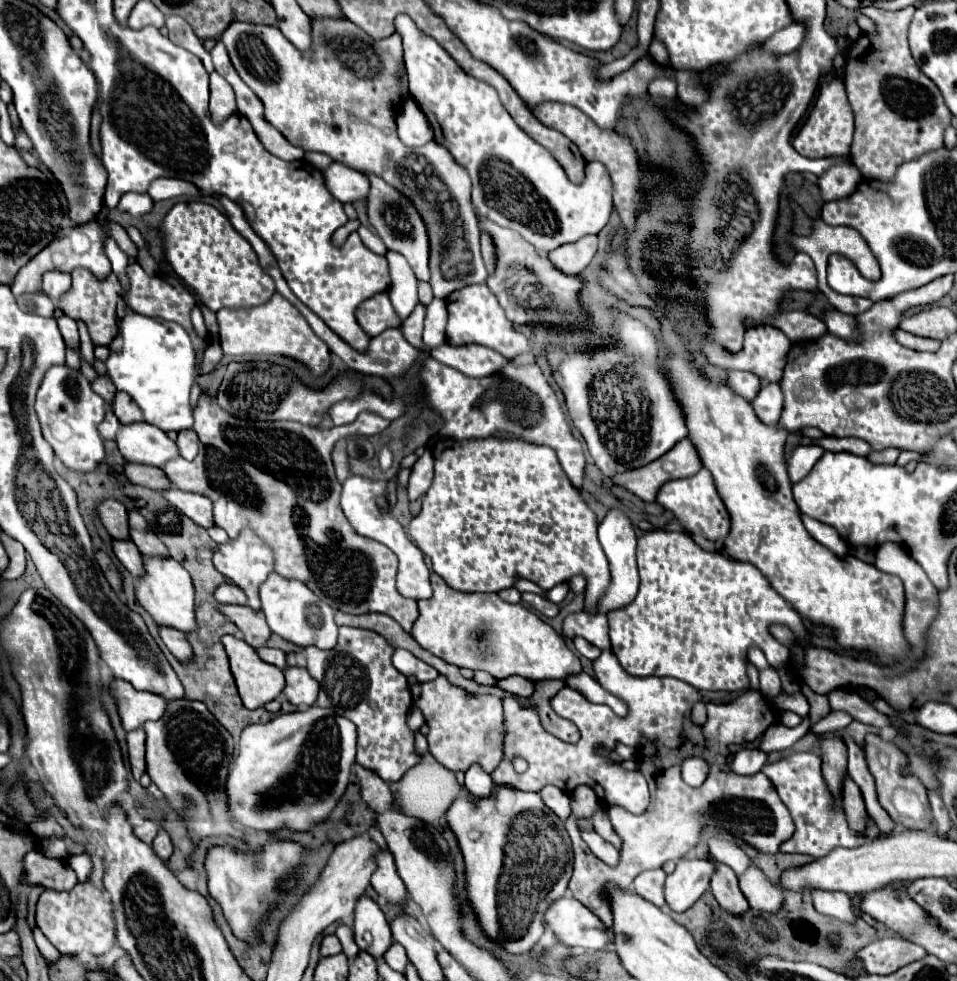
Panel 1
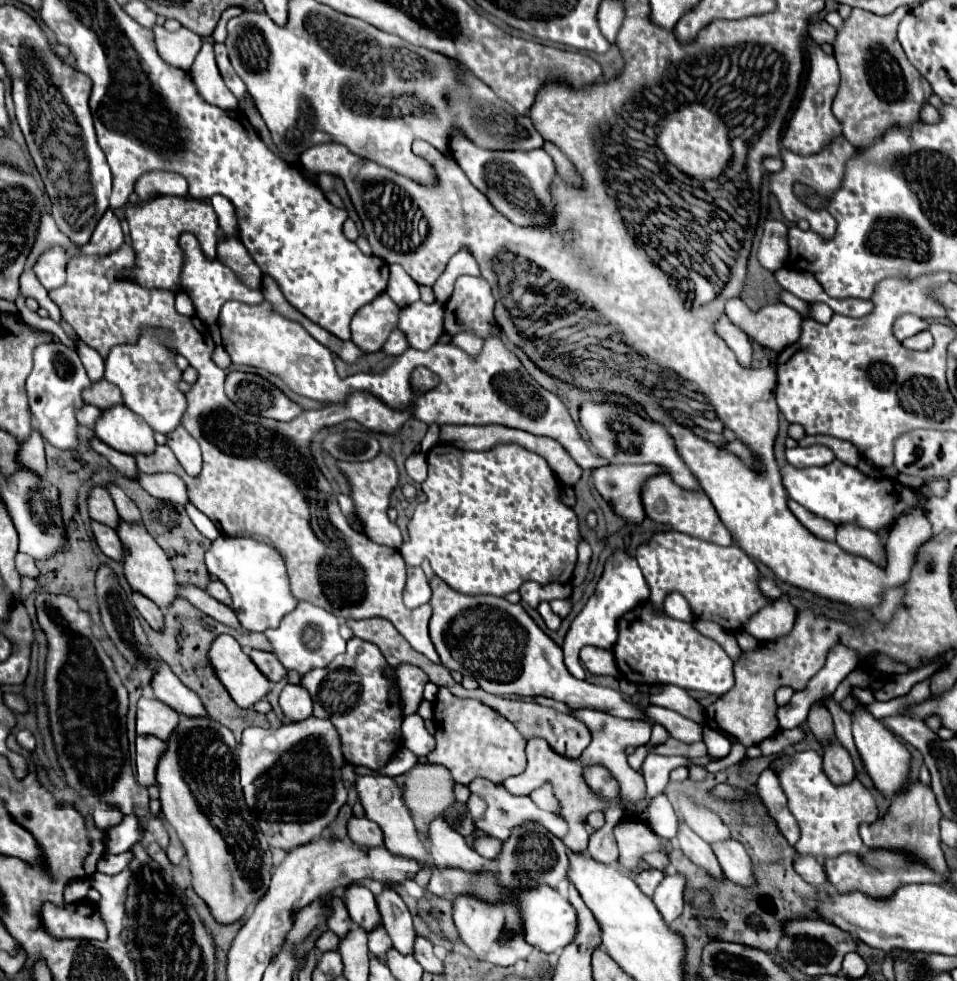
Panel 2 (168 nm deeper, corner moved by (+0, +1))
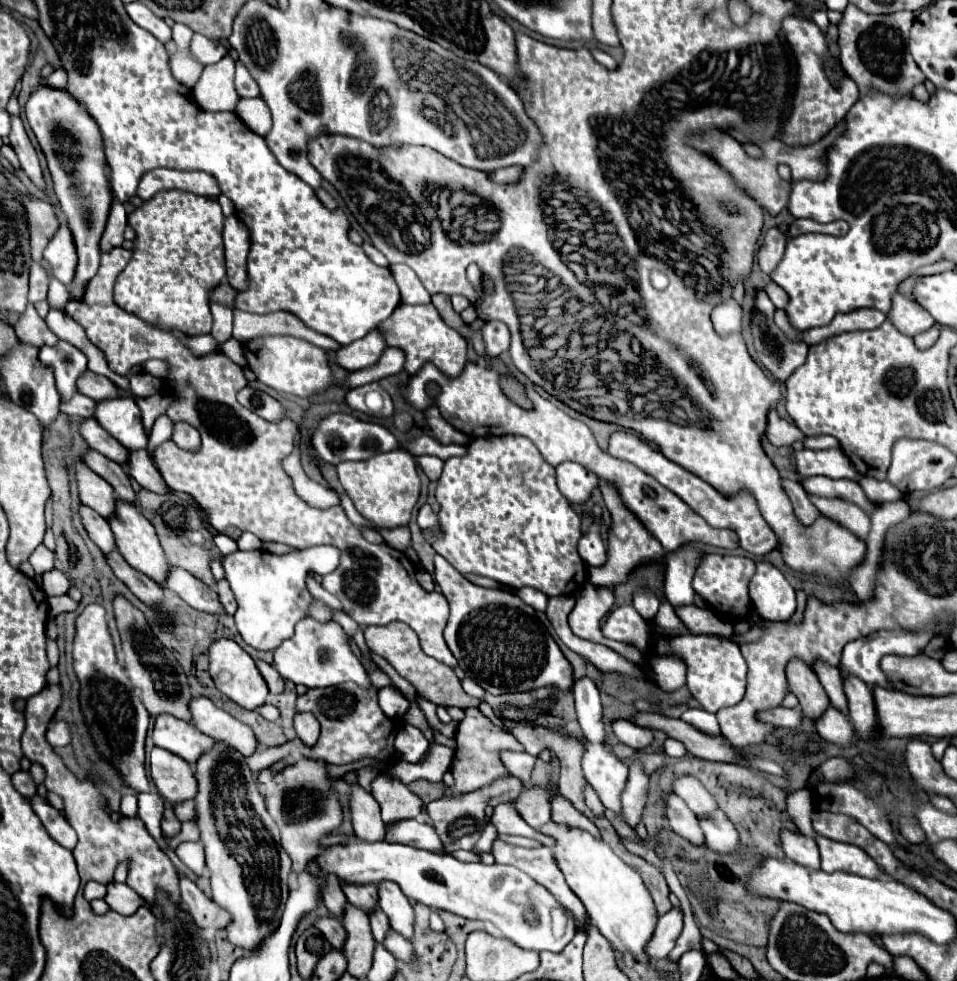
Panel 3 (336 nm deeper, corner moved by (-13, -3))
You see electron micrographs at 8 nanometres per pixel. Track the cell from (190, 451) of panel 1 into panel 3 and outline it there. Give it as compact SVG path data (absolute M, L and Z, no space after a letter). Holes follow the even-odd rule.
M175 423L171 439L181 449L187 449L187 451L197 451L199 449L199 431L195 427L191 427L189 423Z

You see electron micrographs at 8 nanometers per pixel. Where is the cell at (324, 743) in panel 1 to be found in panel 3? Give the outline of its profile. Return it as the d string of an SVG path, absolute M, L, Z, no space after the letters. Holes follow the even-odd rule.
M301 759L293 767L285 767L281 773L273 775L271 769L259 771L261 793L267 801L267 811L275 819L281 831L281 845L293 861L293 871L301 873L309 859L317 857L319 845L317 841L327 835L329 831L337 829L343 821L341 805L337 801L337 791L329 785L325 763Z

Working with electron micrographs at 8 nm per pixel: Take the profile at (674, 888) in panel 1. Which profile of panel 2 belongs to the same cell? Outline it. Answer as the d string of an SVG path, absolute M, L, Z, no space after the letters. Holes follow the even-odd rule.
M670 873L662 879L658 885L652 901L656 903L658 911L662 913L666 923L672 923L684 909L684 887L686 887L686 875Z

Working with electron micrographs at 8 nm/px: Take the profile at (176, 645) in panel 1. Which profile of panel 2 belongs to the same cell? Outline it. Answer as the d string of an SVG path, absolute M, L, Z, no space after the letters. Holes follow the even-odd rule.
M134 593L134 607L138 609L138 613L148 621L148 625L156 631L160 631L160 627L164 627L164 615L162 611L150 601L146 599L144 595L140 593Z

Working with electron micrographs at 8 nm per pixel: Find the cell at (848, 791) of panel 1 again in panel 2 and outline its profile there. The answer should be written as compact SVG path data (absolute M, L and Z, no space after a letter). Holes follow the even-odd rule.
M838 741L824 747L824 773L834 785L848 785L856 777L850 753Z

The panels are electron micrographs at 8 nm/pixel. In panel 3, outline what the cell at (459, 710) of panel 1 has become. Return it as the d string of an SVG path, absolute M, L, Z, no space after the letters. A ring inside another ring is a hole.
M469 707L465 709L465 719L459 723L459 731L457 731L457 749L455 749L455 757L453 757L453 765L451 765L451 773L455 777L455 791L457 793L469 793L469 791L477 791L485 785L491 785L495 779L499 779L501 775L507 773L507 769L503 767L501 759L499 759L499 751L501 749L513 749L513 751L525 751L521 747L521 743L509 733L501 731L497 725L491 723L491 719L487 719L479 709Z

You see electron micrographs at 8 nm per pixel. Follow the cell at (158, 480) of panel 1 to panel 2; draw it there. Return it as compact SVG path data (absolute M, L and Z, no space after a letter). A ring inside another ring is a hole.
M92 439L92 447L100 453L100 455L104 455L124 477L128 477L128 479L136 479L138 477L138 473L140 473L140 469L136 467L136 461L134 461L134 457L132 455L126 455L126 453L120 453L120 451L116 451L116 449L112 449L112 447L108 447L106 443L102 443L100 439Z

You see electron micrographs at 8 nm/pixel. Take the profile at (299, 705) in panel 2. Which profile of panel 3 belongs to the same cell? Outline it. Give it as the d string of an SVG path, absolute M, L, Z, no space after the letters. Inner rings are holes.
M297 713L295 731L297 731L297 737L303 741L303 745L307 745L307 747L313 747L313 743L317 743L317 739L319 739L319 723L313 715Z

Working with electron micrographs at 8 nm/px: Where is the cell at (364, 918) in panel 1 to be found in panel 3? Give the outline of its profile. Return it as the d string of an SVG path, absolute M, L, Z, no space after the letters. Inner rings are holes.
M341 883L341 889L351 905L357 905L365 911L377 907L377 887L353 887L351 883Z

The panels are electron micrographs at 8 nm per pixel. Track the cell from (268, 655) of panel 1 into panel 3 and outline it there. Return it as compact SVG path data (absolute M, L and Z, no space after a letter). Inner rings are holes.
M255 661L255 665L257 665L261 677L265 679L267 687L269 687L269 693L283 693L285 681L283 681L283 677L273 669L273 665L269 665L269 663L265 663L265 661Z

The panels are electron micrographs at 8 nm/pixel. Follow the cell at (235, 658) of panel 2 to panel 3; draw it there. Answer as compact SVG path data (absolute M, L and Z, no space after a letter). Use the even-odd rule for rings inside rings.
M219 639L209 647L209 675L221 693L245 709L261 707L269 695L267 683L257 671L253 659L231 639Z

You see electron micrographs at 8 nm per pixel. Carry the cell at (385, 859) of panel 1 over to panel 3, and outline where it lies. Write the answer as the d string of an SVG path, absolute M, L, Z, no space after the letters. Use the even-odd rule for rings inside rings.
M347 783L349 787L349 809L355 835L365 841L383 841L385 823L381 819L377 801L357 783Z

